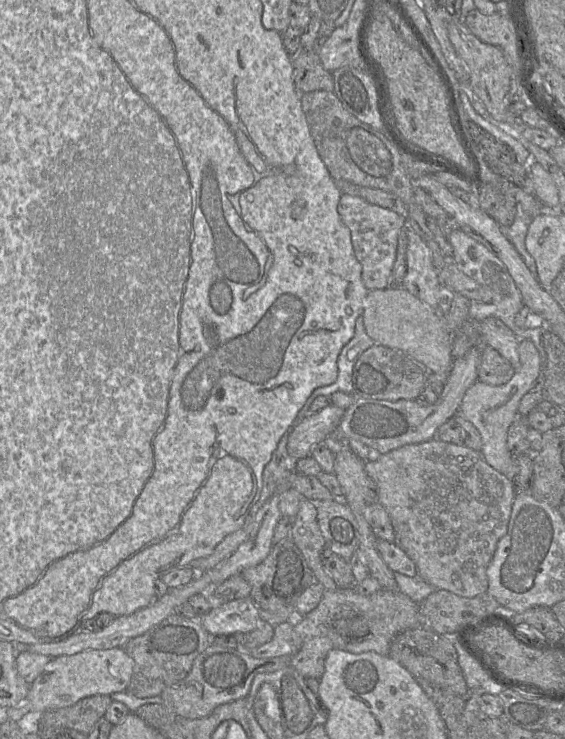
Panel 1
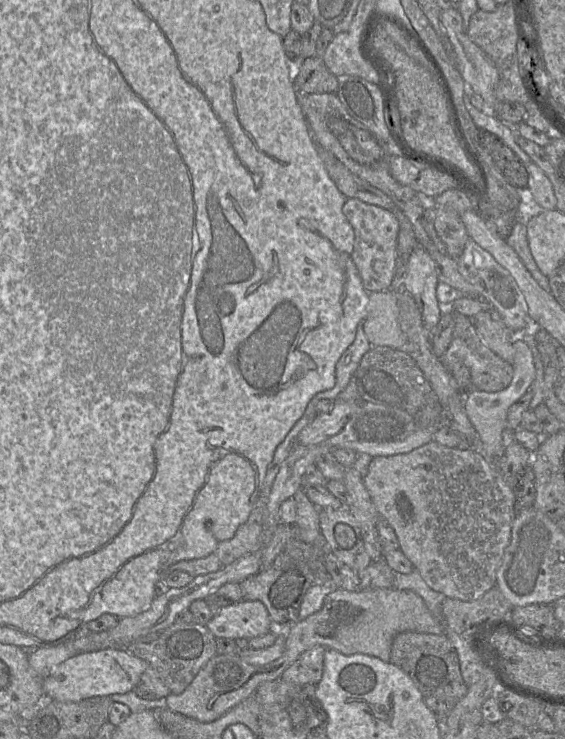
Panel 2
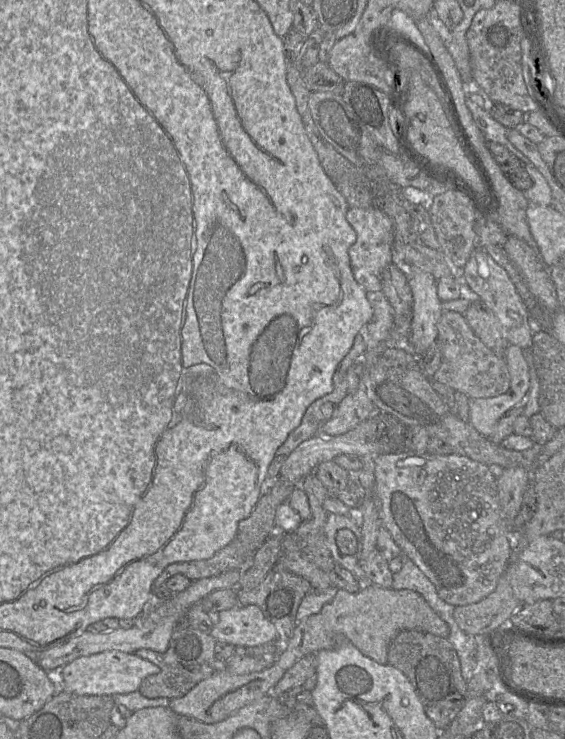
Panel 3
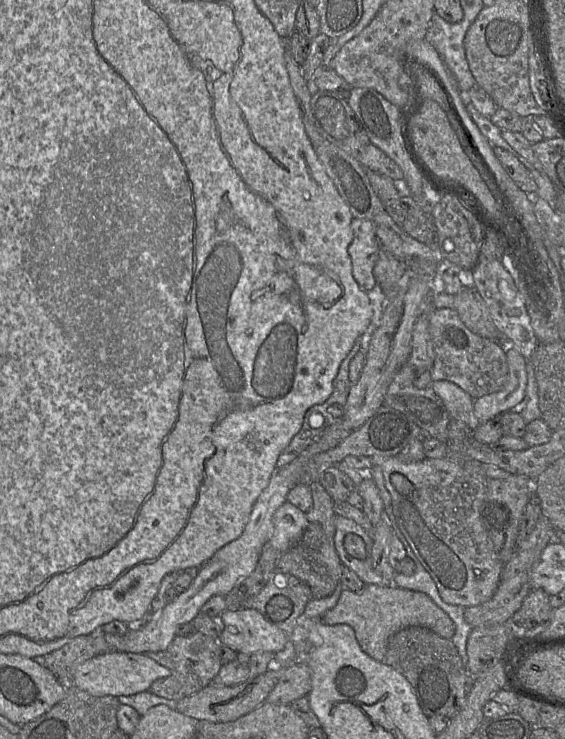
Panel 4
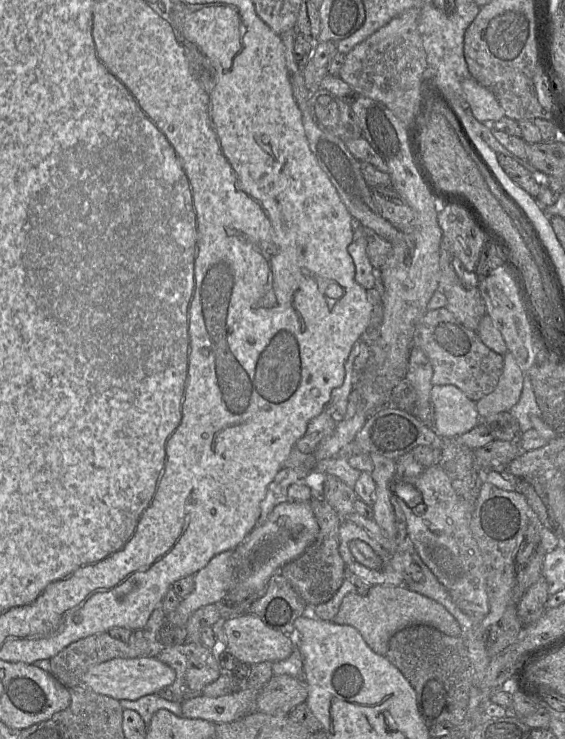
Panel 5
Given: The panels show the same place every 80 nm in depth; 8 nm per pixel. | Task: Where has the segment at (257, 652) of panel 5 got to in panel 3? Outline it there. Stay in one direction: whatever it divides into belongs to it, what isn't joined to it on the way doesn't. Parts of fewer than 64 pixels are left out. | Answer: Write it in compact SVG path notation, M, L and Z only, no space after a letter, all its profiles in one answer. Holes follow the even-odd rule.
M238 605L221 611L219 621L210 634L216 641L244 647L279 641L282 636L280 630L256 605Z

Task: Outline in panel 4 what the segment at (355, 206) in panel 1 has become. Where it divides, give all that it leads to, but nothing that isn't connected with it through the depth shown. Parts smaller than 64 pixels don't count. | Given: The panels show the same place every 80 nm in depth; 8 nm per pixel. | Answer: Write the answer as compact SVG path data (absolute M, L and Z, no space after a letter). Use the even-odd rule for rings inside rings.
M353 217L351 227L354 237L348 254L352 261L352 275L358 285L369 292L377 285L373 269L380 254L380 242L370 220Z

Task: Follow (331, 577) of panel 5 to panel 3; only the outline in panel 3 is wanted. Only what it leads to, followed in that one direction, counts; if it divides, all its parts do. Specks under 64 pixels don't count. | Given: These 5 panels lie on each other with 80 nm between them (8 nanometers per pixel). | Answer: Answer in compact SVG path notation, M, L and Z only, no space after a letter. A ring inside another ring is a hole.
M315 472L308 474L301 482L300 487L308 496L311 517L303 520L293 532L283 535L278 565L285 570L305 578L312 586L312 590L324 591L333 586L331 572L336 562L327 547L325 524L328 512L323 507L323 502L329 495L328 490L321 483Z

